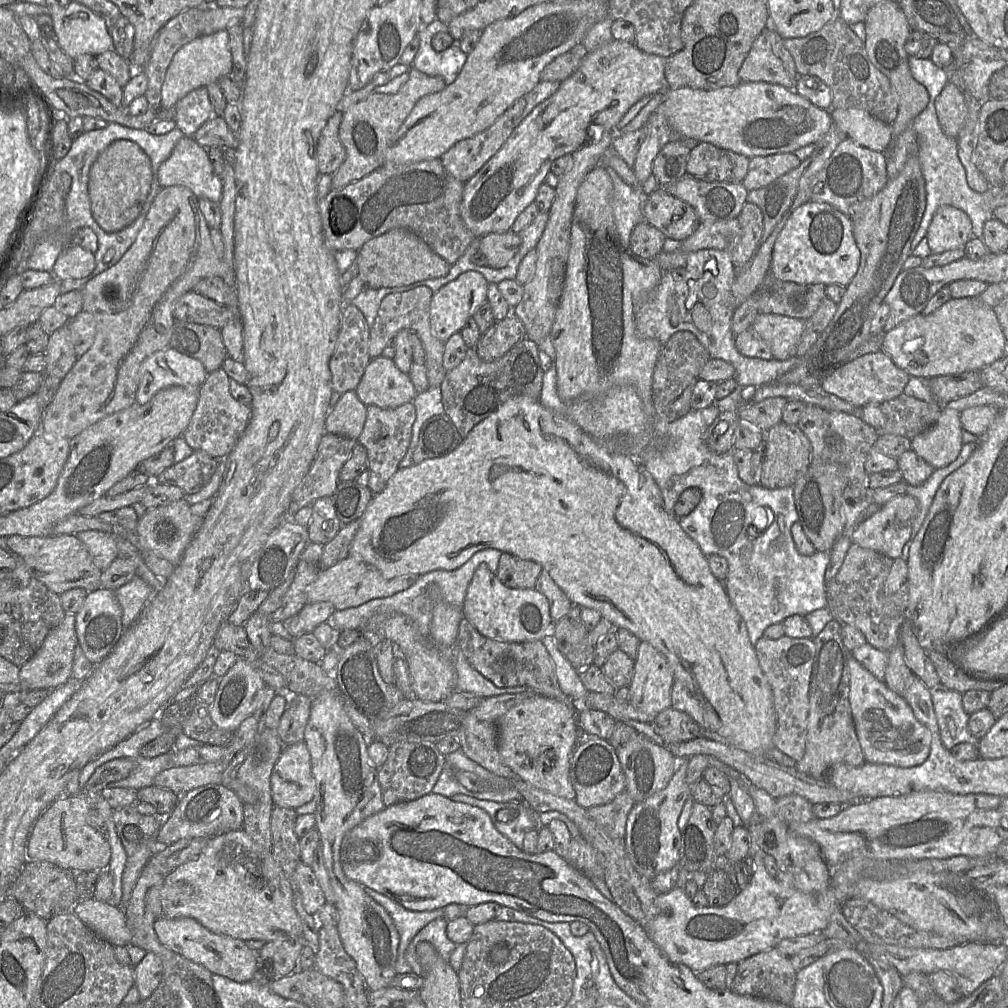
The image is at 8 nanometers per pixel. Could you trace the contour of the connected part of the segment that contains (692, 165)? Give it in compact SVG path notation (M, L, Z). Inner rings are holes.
M700 142L690 151L687 175L706 182L742 183L750 158Z

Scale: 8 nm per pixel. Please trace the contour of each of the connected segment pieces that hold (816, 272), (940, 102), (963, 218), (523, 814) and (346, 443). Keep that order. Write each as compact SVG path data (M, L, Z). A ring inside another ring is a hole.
M808 201L791 214L777 237L769 273L784 282L847 287L859 269L860 260L852 219L826 203Z
M949 80L935 100L939 124L943 132L957 138L967 116L968 96Z
M943 205L934 213L926 236L932 254L965 247L973 237L972 223L964 211Z
M453 795L450 800L484 810L492 819L495 828L508 838L518 849L523 849L527 832L538 828L538 815L521 800L496 803L478 800L466 795Z
M325 433L318 446L316 457L303 480L295 489L288 517L319 498L332 496L339 481L339 473L351 456L357 439Z

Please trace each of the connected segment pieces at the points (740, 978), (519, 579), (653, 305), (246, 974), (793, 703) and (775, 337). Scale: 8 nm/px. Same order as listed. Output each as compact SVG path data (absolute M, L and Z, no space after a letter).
M774 947L740 961L729 990L739 995L764 998L789 1006L795 991L796 977L797 971L792 966L790 957L781 954Z
M503 552L498 563L497 578L509 588L532 589L542 569L537 562Z
M663 272L655 290L635 303L636 331L642 337L658 340L662 345L665 345L675 333L688 331L694 334L702 345L705 345L708 342L708 335L694 325L692 316L690 319L678 317L679 322L675 326L670 323L670 309L667 299L671 281L670 272Z
M159 917L154 922L154 931L162 945L202 965L213 974L225 976L236 982L247 982L257 977L258 951L249 948L243 940L216 934L189 917Z
M784 635L779 639L769 639L762 636L755 645L755 651L773 693L776 713L774 745L798 762L804 756L806 746L810 680L816 655L815 643L812 638L791 638Z
M762 314L752 323L753 329L771 349L773 359L788 360L796 356L806 321L777 314Z

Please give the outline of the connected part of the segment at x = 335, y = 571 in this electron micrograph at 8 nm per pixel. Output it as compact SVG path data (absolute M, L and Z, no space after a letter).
M348 555L343 560L320 572L317 579L307 588L306 602L317 603L327 601L336 610L357 607L369 600L389 597L403 591L410 587L418 577L418 575L410 574L386 579L372 566Z

